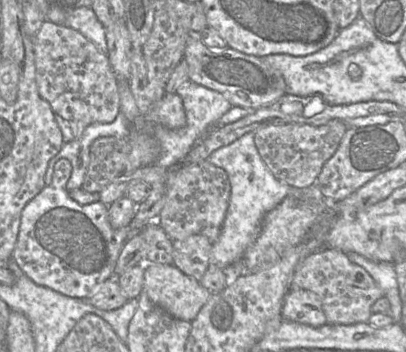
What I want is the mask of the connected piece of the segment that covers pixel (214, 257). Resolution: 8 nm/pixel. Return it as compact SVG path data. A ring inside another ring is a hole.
M248 132L232 143L213 151L207 160L221 167L231 185L229 206L216 241L212 242L210 264L221 268L235 264L257 237L264 216L289 195L298 198L321 198L314 184L308 188L295 188L278 180L266 167L254 142L254 132Z

